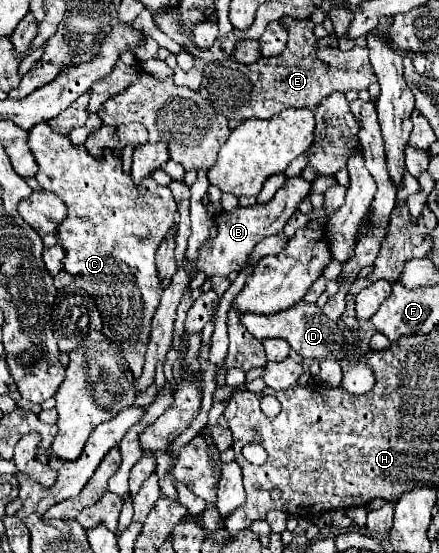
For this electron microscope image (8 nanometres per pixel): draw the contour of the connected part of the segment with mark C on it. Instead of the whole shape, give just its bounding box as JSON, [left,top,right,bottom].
[28,121,176,380]

